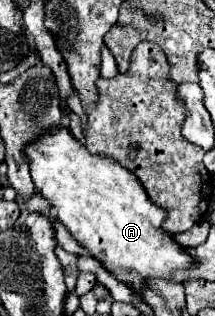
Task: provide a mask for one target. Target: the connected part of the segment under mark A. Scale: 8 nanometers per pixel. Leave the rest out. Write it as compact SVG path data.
M65 127L45 133L25 155L37 191L51 201L57 219L89 255L133 291L143 291L147 279L173 281L177 271L199 263L163 229L167 211L151 201L139 179L113 159L91 155Z

